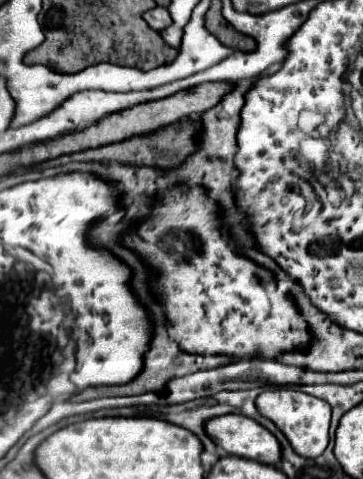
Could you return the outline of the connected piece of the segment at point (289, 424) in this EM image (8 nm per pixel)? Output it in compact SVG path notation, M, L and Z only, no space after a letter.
M273 389L273 391L263 391L257 397L257 409L263 417L271 419L289 439L291 447L301 455L301 457L319 457L327 443L329 443L329 421L331 421L331 407L313 395L293 391L293 389Z

